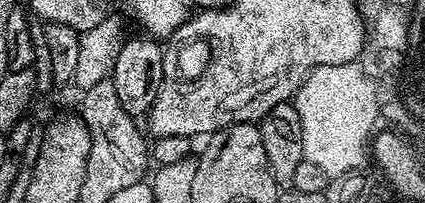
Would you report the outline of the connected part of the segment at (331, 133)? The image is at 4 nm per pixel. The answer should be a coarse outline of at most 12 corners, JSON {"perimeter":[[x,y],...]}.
{"perimeter":[[356,63],[315,68],[294,96],[305,159],[360,170],[381,95]]}

